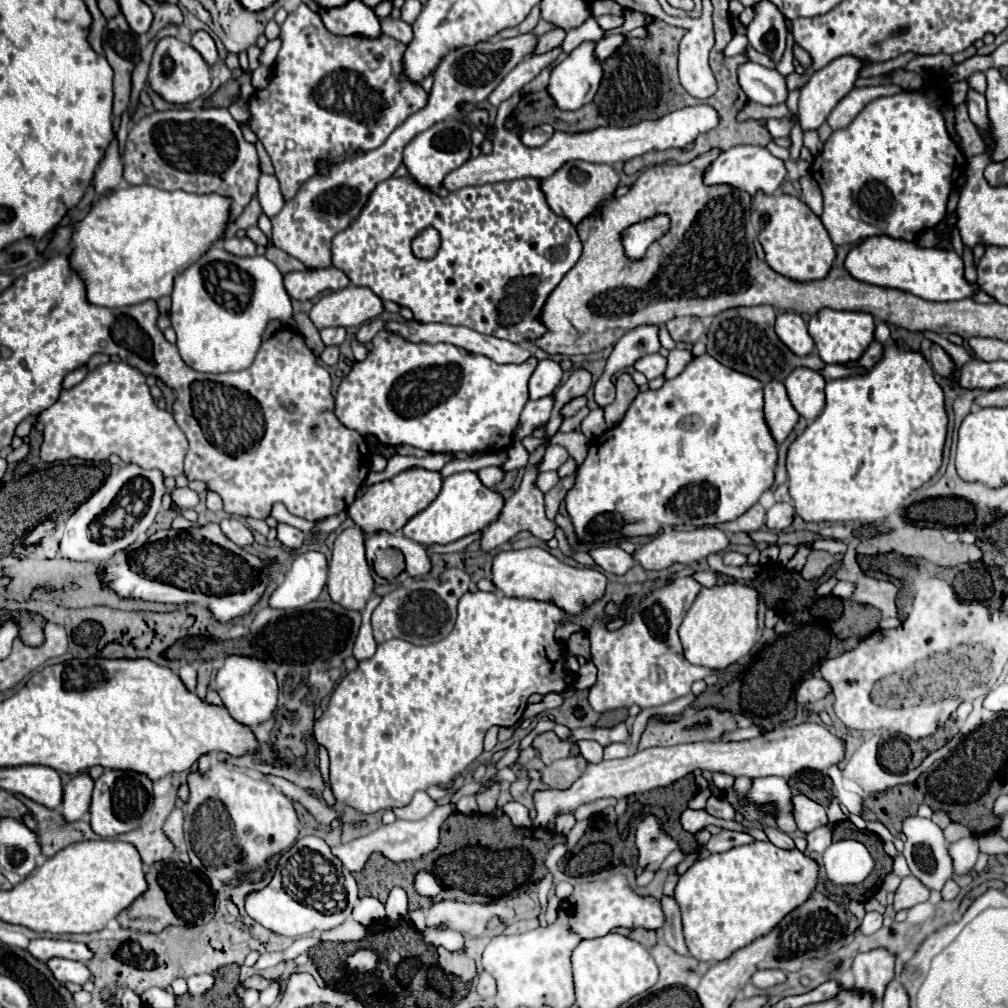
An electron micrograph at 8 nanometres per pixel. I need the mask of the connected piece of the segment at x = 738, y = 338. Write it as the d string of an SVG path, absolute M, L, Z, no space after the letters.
M758 305L758 307L736 307L722 311L714 317L708 329L708 355L712 355L722 365L750 375L762 383L768 381L784 381L796 367L808 369L822 369L824 363L816 355L816 351L808 357L796 357L774 333L776 311L772 305Z

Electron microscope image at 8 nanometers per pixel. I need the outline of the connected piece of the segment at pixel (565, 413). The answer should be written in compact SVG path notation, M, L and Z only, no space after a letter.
M582 395L582 397L574 397L574 399L570 399L562 409L560 409L560 415L566 419L566 417L572 417L572 415L576 415L582 407L586 407L586 397Z

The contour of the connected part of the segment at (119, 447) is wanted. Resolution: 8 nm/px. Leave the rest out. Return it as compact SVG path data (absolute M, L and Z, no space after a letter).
M106 363L96 367L86 375L82 383L68 391L62 391L60 399L38 415L38 421L44 423L40 457L46 463L70 457L78 457L84 461L106 461L110 455L118 455L124 463L134 463L142 469L156 467L164 473L164 477L178 477L182 473L184 455L188 451L186 435L176 425L174 415L154 403L146 385L146 375L136 367L130 367L128 363Z

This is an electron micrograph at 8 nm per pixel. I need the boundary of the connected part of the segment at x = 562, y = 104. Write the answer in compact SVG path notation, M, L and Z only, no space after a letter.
M584 41L580 47L576 47L566 59L562 59L554 67L554 71L550 75L550 83L548 83L548 95L554 99L554 103L560 111L576 111L594 99L594 95L600 87L600 81L604 77L602 61L596 57L594 49L596 49L594 41Z

